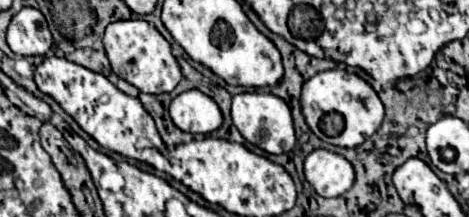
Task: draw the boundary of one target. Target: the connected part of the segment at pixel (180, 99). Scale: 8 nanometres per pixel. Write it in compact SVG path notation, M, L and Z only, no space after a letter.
M196 88L178 94L170 102L170 118L180 130L190 134L210 134L222 124L218 104Z

